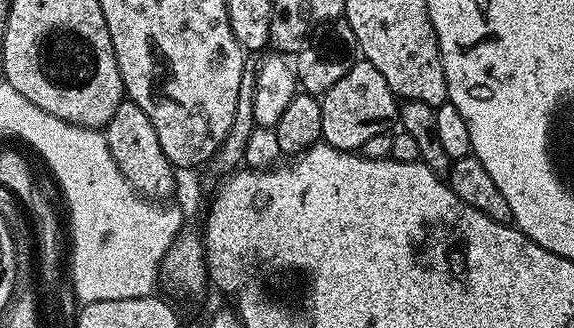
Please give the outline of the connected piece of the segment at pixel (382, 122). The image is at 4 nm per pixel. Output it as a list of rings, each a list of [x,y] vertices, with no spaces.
[[[363,58],[354,59],[347,74],[343,74],[343,78],[339,78],[320,101],[323,114],[321,140],[344,152],[361,149],[364,142],[375,135],[388,133],[399,120],[399,100],[393,95],[391,86],[387,86],[387,78]]]

